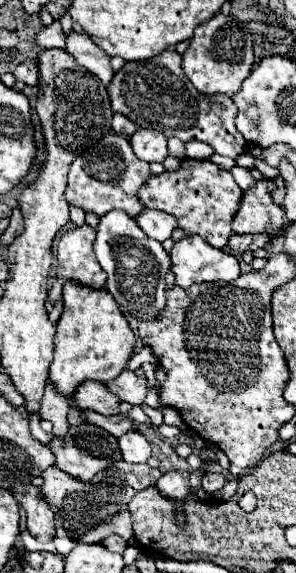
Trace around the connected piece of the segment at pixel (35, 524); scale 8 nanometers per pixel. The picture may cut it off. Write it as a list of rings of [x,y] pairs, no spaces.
[[[26,512],[28,530],[34,538],[54,538],[54,514],[52,512]]]

